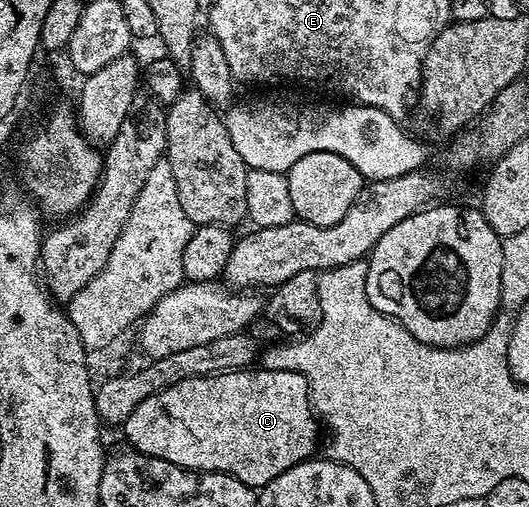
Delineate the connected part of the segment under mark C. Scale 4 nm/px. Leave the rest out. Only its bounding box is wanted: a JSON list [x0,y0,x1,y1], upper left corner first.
[124,368,320,486]

